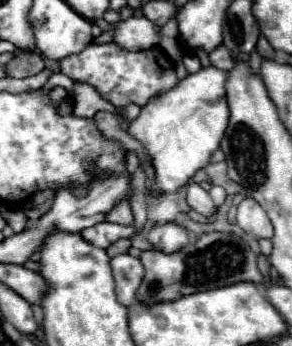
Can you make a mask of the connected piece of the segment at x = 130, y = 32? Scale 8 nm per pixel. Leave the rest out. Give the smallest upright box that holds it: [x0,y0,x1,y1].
[95,18,159,50]

